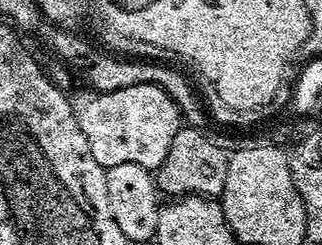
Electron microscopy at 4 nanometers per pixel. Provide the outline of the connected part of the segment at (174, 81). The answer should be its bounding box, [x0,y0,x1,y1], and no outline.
[44,27,208,126]

